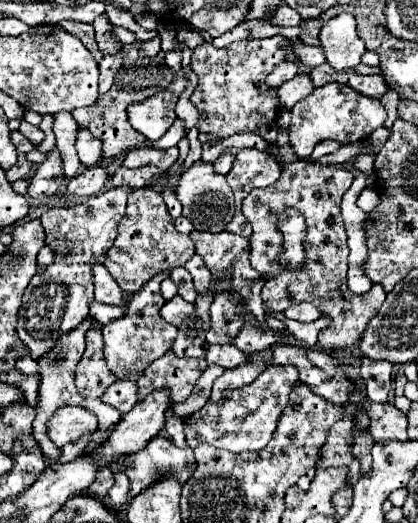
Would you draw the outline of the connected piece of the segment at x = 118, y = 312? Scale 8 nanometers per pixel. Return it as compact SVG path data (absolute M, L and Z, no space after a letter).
M92 302L90 304L90 316L100 322L100 324L108 324L112 320L118 320L122 318L126 312L124 308L120 306L110 306L110 304L98 304L98 302Z

